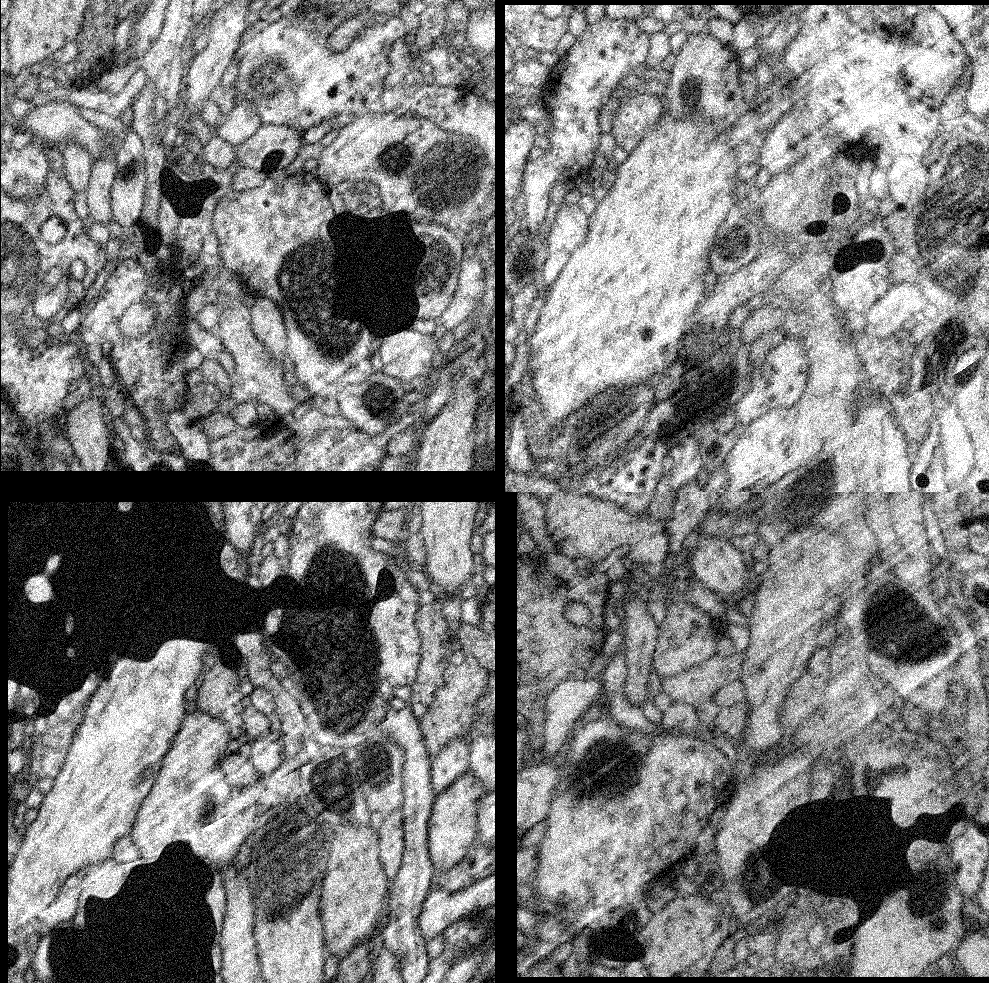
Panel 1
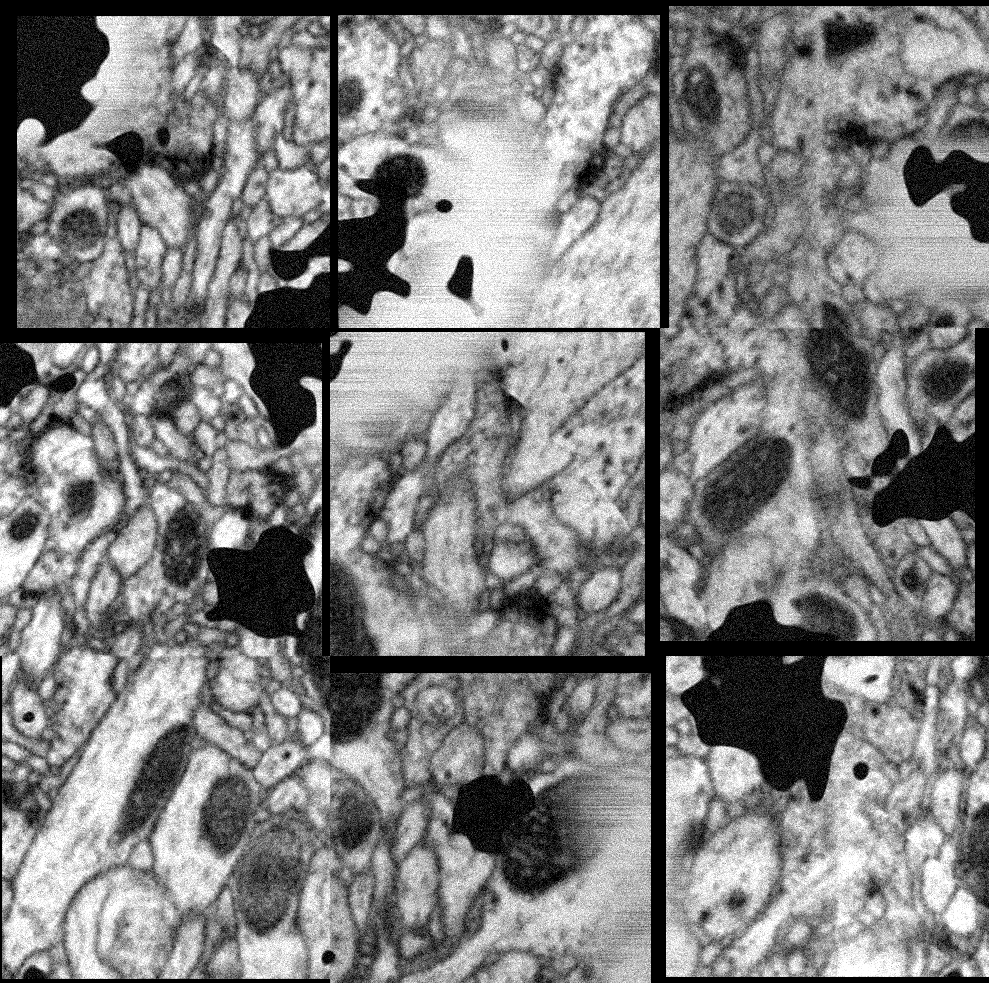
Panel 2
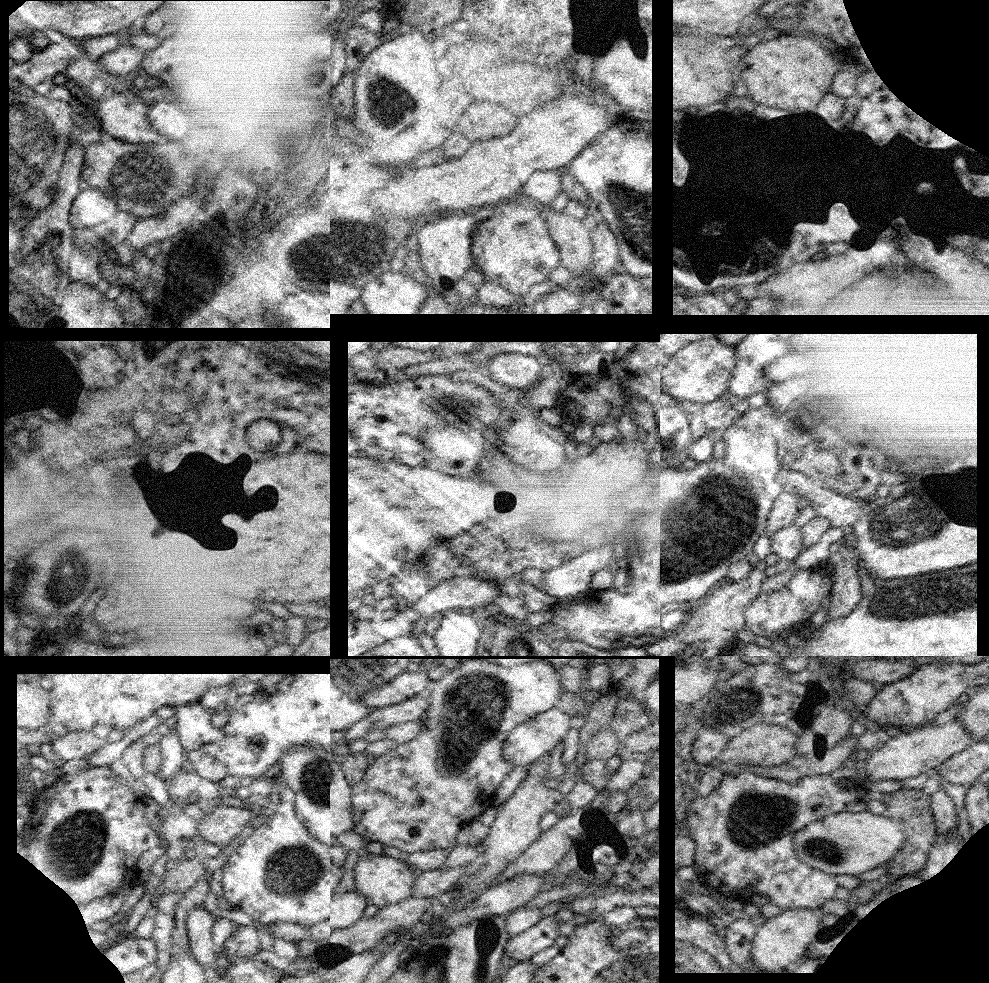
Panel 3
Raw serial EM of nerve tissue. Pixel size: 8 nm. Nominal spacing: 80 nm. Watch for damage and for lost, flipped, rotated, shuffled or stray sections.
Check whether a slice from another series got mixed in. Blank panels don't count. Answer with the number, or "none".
none

